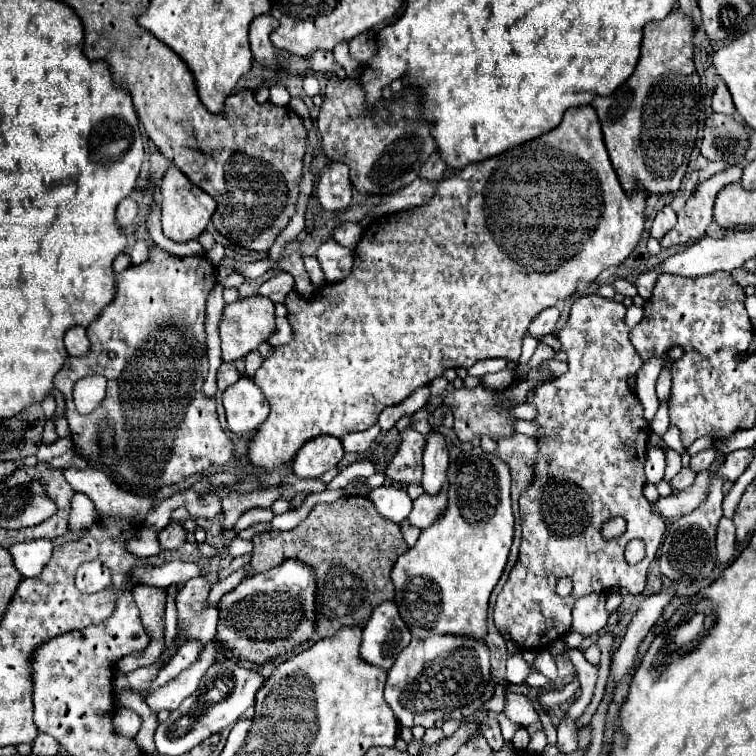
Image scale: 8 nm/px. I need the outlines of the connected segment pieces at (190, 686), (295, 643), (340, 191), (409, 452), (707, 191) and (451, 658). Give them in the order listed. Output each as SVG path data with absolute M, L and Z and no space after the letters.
M209 643L205 645L205 649L201 651L201 657L197 657L197 661L193 663L193 669L185 669L181 671L181 675L175 681L169 681L167 685L155 689L149 699L147 705L159 713L159 711L175 711L183 699L187 699L189 695L193 695L199 687L201 677L205 675L205 671L213 665L213 657L215 657L215 645Z
M289 559L265 573L247 575L233 591L225 593L217 605L221 615L219 615L219 623L217 623L217 635L213 639L217 645L215 663L233 659L233 661L253 663L253 665L261 667L261 665L275 661L279 655L297 649L303 641L311 639L315 633L315 605L313 605L315 581L313 581L313 577L315 577L315 573L311 567L307 567L301 561Z
M333 161L333 165L325 165L319 183L317 183L317 197L323 209L339 211L349 207L351 203L351 181L349 181L349 167L341 165L341 161Z
M407 427L401 431L401 447L393 461L385 467L385 475L391 481L399 481L405 485L417 483L421 485L421 455L423 455L423 445L425 445L425 435L419 431Z
M733 165L697 185L687 199L683 211L679 213L677 225L661 239L661 247L667 249L671 245L695 243L697 239L701 239L707 233L709 223L713 221L713 201L717 193L733 181L741 181L741 173L743 167Z
M433 633L427 639L413 639L395 659L393 667L387 673L387 685L385 685L385 701L393 709L397 721L401 727L433 727L437 719L445 719L455 709L463 709L477 701L487 683L489 683L489 647L483 639L477 637L453 637L453 635L437 635Z

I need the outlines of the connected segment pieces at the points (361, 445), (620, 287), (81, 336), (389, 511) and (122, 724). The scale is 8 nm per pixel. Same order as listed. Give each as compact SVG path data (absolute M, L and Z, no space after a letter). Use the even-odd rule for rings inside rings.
M373 425L369 427L367 431L357 431L357 433L349 433L345 437L341 437L341 443L343 443L343 449L347 453L363 453L373 441L375 437L379 435L379 425Z
M617 279L613 282L612 286L616 292L625 297L634 297L638 294L635 285L626 279Z
M75 325L65 333L65 347L69 351L69 355L83 355L89 351L89 341L87 341L87 333L83 327Z
M377 487L373 489L373 505L387 521L401 523L411 513L411 499L407 491L395 487Z
M121 709L115 713L113 717L113 725L115 725L115 733L127 739L135 739L139 727L141 727L141 719L135 711L131 709Z

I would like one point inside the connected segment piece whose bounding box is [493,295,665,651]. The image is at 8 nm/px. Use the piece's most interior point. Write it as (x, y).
(592, 440)

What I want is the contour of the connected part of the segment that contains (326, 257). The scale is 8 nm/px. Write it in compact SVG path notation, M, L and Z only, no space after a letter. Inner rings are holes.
M333 239L325 241L317 249L315 255L317 255L319 263L321 263L321 269L325 273L327 283L343 281L343 277L349 275L351 269L353 269L353 251L347 249L347 247L337 245Z

